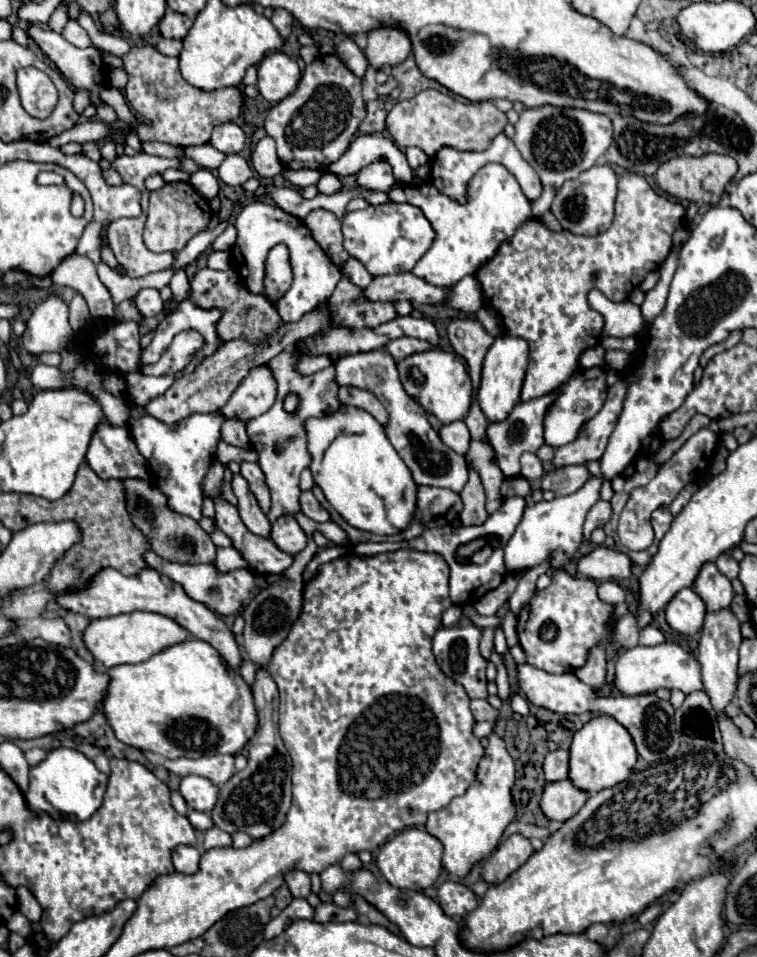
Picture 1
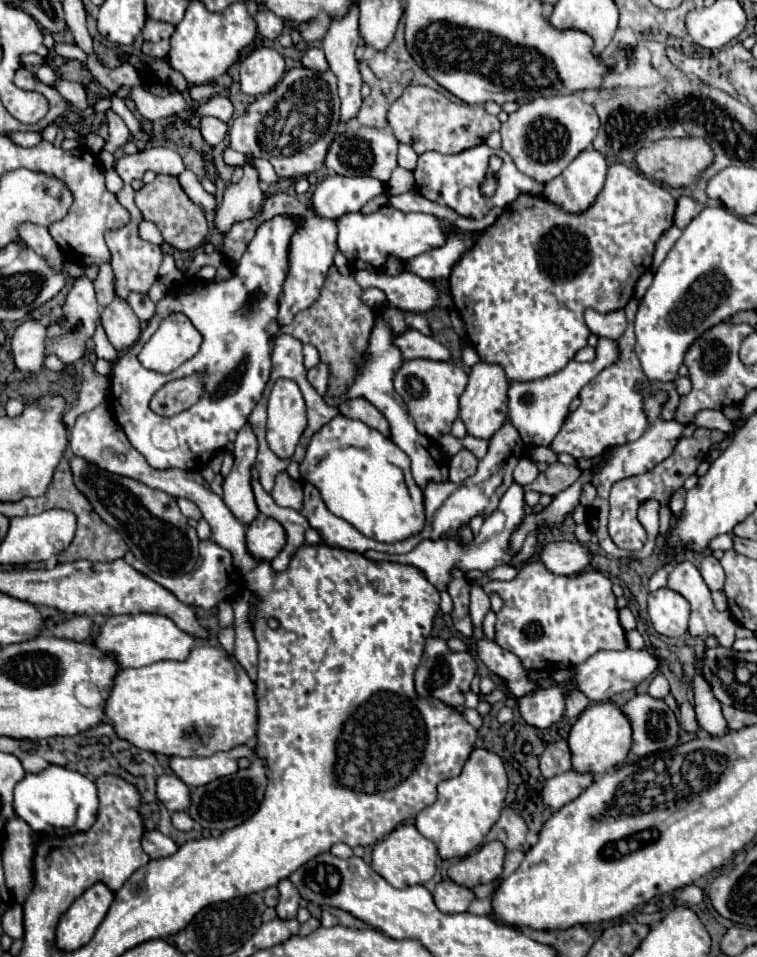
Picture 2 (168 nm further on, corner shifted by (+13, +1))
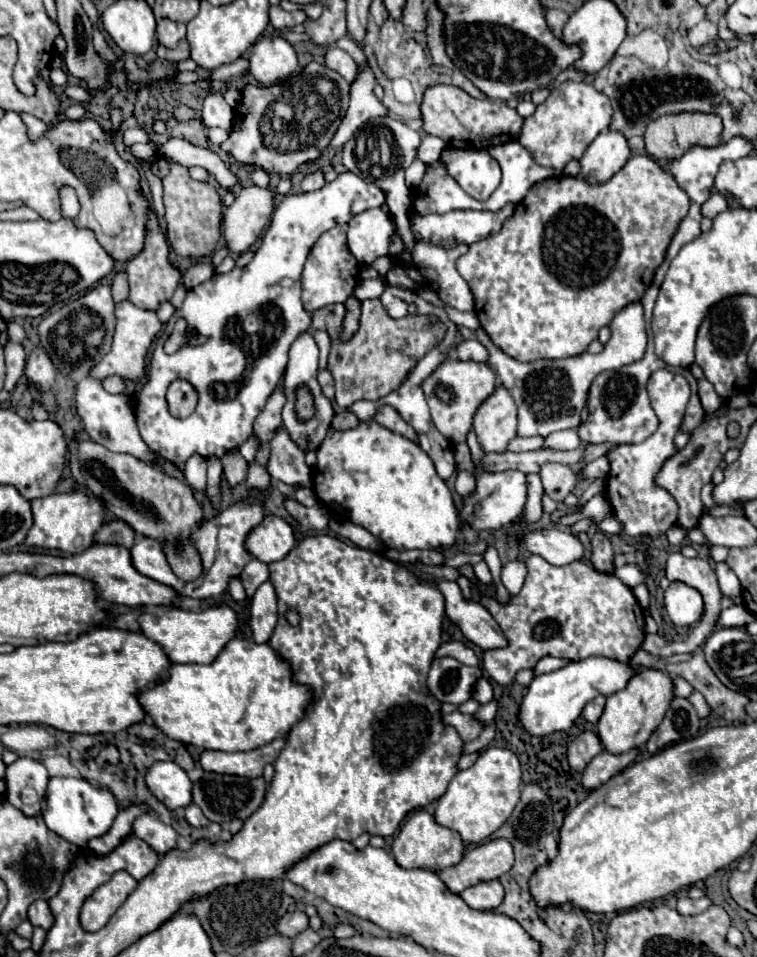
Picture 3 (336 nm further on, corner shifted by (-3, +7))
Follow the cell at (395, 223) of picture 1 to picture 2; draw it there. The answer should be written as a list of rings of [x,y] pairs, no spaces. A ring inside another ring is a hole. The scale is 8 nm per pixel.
[[[384,205],[380,211],[372,215],[348,213],[340,217],[336,225],[338,225],[338,249],[348,259],[352,269],[366,269],[366,271],[380,271],[388,257],[408,261],[416,255],[442,247],[450,233],[458,235],[460,239],[472,237],[472,231],[462,231],[448,219],[440,219],[436,215],[426,213],[402,213],[390,205]]]

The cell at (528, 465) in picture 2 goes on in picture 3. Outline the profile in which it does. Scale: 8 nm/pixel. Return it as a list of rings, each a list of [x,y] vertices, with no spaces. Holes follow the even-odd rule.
[[[544,463],[540,467],[540,479],[542,479],[544,491],[554,501],[562,501],[576,487],[576,481],[578,481],[576,473],[562,463]]]

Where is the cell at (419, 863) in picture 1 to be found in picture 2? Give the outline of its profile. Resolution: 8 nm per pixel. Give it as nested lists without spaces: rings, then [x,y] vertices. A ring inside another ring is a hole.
[[[412,823],[398,825],[390,835],[378,841],[372,849],[374,871],[380,873],[392,887],[398,887],[398,889],[408,887],[408,885],[426,883],[428,879],[432,879],[432,875],[436,873],[436,861],[438,861],[436,845],[430,839],[422,837]]]

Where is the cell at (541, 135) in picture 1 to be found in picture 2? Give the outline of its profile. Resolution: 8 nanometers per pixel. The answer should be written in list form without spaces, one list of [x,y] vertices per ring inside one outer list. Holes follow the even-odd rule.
[[[578,95],[538,97],[524,103],[516,113],[502,123],[502,149],[512,157],[514,165],[538,183],[548,183],[558,177],[570,161],[592,145],[600,127],[600,119],[592,105],[586,105]]]

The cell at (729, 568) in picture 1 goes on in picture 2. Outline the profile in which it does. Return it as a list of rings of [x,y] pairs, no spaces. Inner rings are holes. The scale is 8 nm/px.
[[[712,555],[704,557],[704,561],[700,565],[700,573],[702,573],[702,579],[706,581],[710,591],[720,591],[722,589],[722,585],[724,585],[724,569],[718,563],[718,559],[714,559]]]

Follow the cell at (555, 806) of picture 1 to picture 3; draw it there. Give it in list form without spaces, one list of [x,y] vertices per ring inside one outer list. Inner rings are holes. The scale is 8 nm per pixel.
[[[602,751],[600,755],[596,755],[586,769],[580,773],[580,783],[586,791],[592,791],[596,787],[600,787],[602,783],[606,783],[610,777],[614,777],[616,773],[620,773],[622,769],[626,769],[634,759],[636,759],[638,751],[628,751],[622,755],[610,755],[606,751]]]

